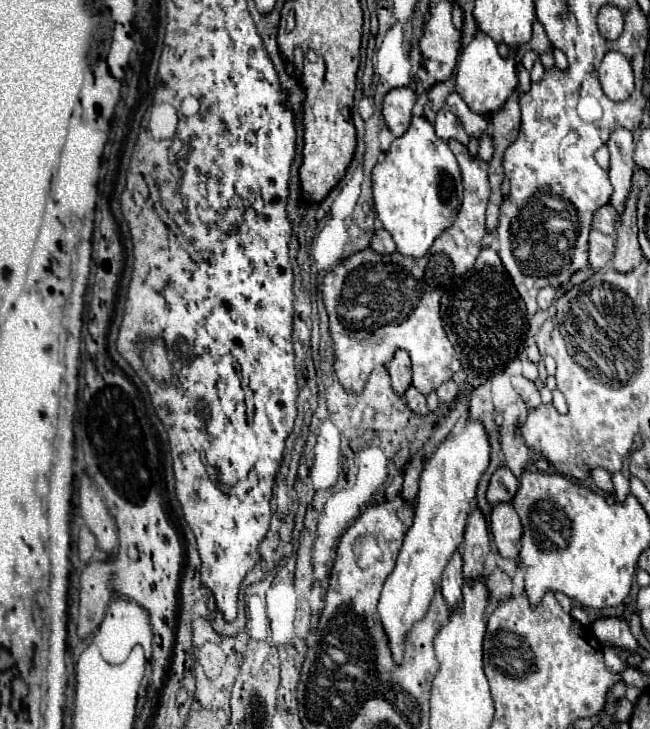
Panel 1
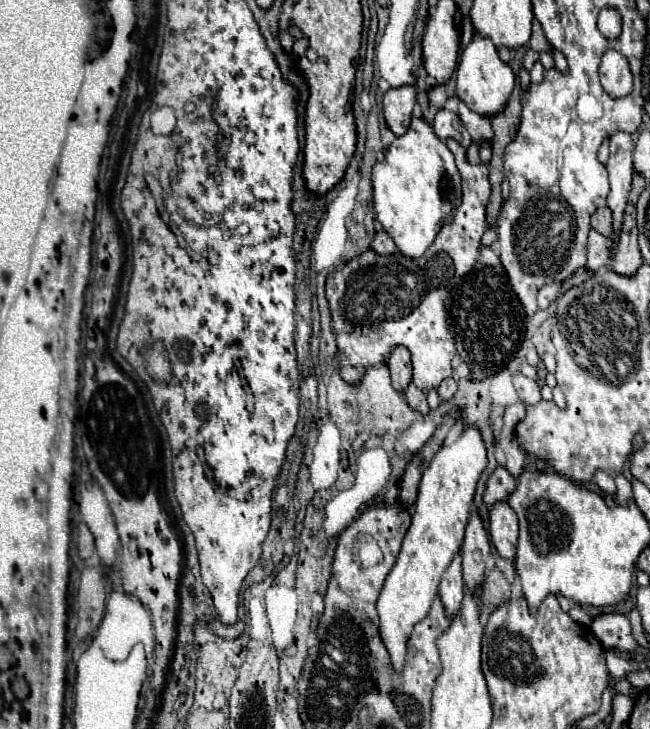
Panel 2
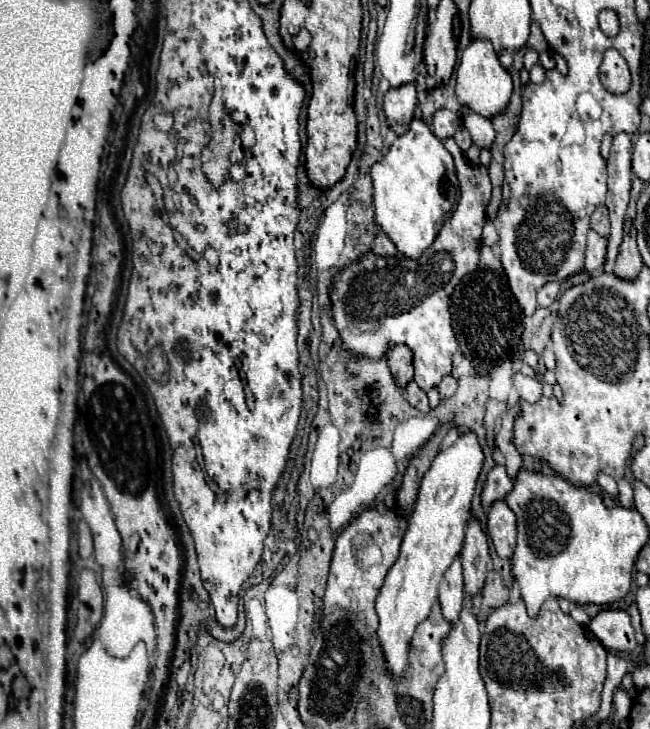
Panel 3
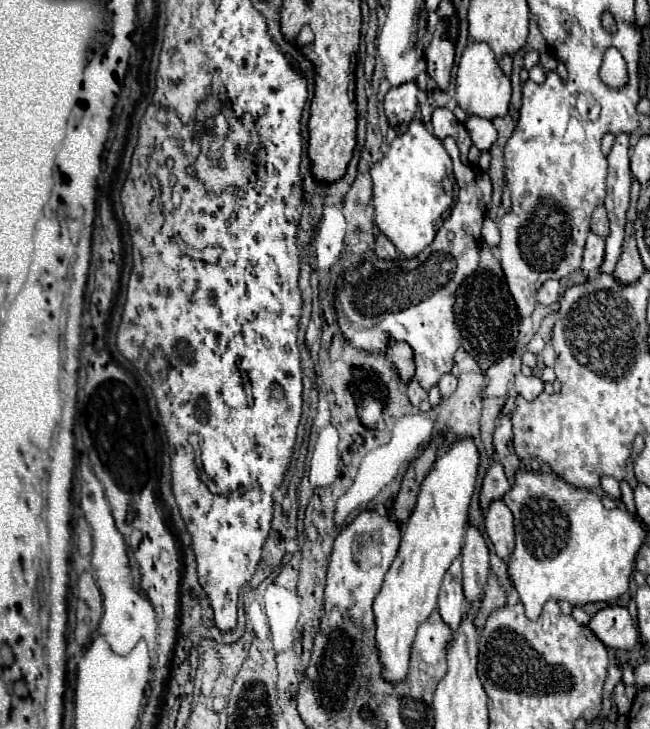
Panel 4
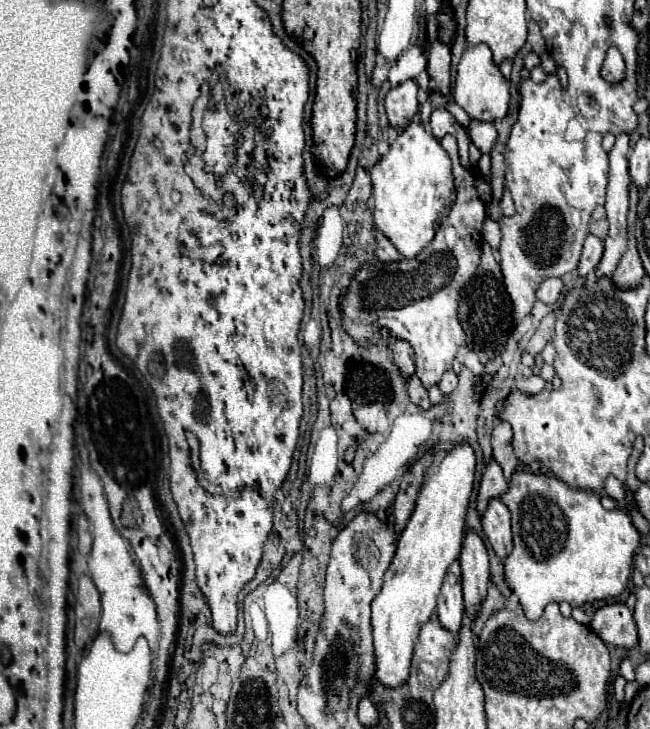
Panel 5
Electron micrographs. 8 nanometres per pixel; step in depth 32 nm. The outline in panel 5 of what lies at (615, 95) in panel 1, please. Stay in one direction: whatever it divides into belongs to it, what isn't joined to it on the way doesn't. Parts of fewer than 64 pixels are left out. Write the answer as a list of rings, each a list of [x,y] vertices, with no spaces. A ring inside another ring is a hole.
[[[610,46],[608,54],[606,54],[606,60],[602,66],[602,76],[608,82],[618,82],[624,76],[624,58],[616,46]]]

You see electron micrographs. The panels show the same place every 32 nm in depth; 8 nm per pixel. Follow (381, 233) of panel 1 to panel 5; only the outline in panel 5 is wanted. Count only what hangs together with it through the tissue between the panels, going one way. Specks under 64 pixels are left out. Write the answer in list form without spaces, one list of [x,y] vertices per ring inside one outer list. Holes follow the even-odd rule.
[[[376,234],[376,258],[384,264],[400,260],[398,250],[392,246],[392,242],[384,234]]]

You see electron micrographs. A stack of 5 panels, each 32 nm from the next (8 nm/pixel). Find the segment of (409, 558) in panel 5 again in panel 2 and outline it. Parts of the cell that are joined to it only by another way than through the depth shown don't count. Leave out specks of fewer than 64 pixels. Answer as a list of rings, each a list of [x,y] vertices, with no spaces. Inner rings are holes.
[[[466,428],[456,442],[442,446],[436,452],[430,466],[422,474],[410,528],[404,536],[398,560],[386,576],[376,602],[380,616],[380,638],[390,654],[390,662],[396,672],[404,668],[406,642],[414,626],[422,622],[430,612],[430,606],[438,594],[440,578],[452,562],[454,554],[460,552],[464,528],[472,510],[474,490],[482,470],[486,468],[486,462],[486,448],[478,428]]]

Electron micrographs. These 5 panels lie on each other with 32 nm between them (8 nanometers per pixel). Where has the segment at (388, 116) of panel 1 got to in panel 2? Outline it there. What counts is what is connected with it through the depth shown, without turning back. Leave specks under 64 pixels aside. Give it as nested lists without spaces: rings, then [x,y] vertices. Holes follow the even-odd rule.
[[[400,86],[400,88],[390,88],[384,94],[384,118],[388,122],[388,128],[396,134],[402,136],[412,120],[412,110],[416,104],[416,90],[414,86]]]

